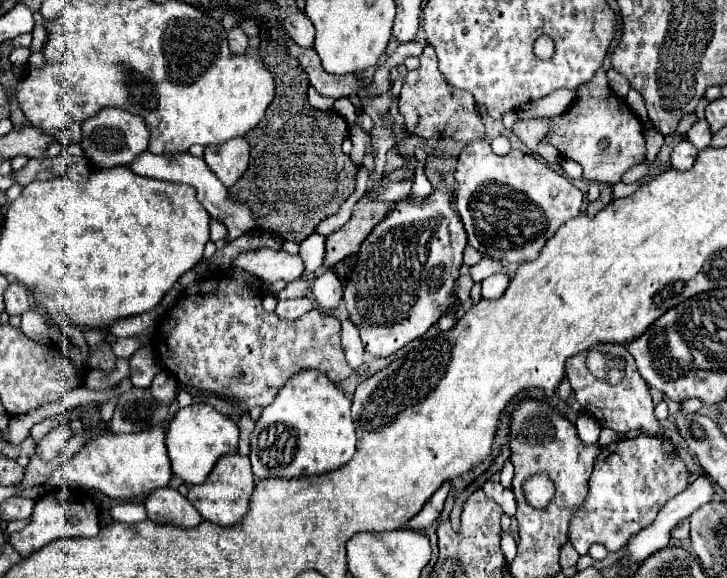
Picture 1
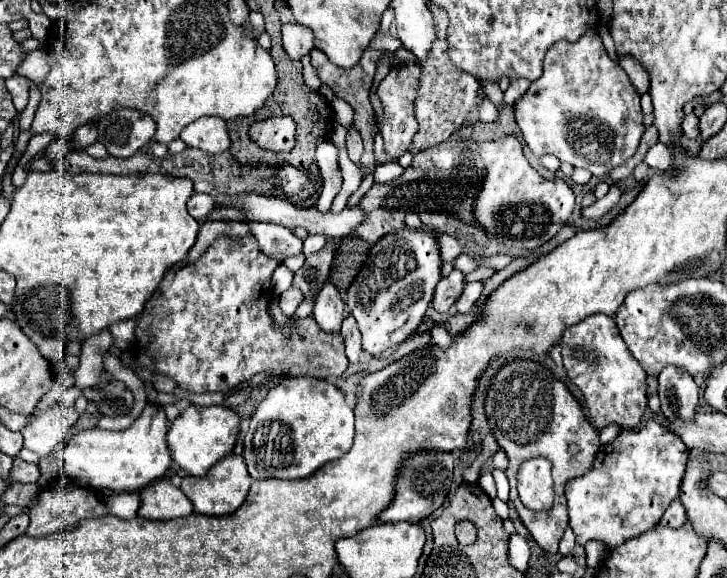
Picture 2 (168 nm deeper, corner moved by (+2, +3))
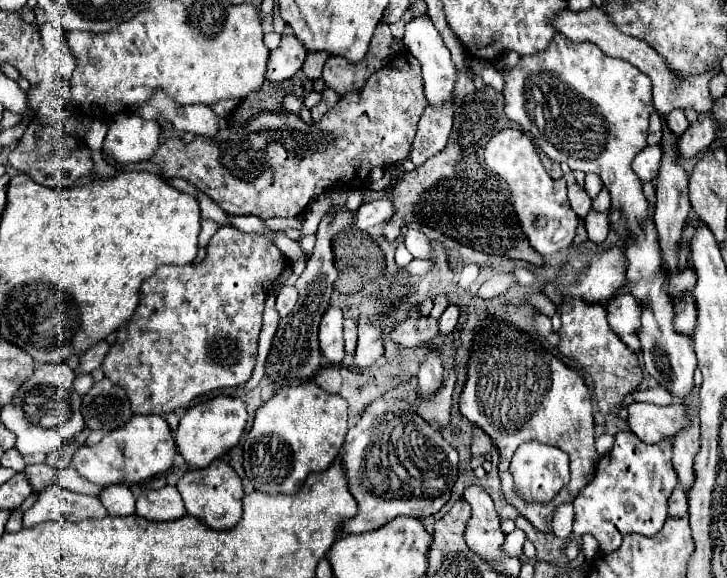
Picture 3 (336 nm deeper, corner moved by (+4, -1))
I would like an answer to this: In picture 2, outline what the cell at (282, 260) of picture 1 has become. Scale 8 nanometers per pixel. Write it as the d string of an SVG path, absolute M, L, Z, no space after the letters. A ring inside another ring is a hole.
M252 223L252 235L258 239L262 253L278 263L284 263L288 257L302 255L302 239L298 239L286 227Z

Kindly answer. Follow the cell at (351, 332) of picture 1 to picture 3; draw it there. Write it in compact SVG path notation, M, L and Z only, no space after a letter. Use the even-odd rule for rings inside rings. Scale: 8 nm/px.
M344 319L344 341L346 341L346 353L352 357L356 349L356 321Z

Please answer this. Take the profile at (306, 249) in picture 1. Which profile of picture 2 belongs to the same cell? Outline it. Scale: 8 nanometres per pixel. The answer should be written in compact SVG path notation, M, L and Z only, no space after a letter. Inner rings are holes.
M308 235L304 239L304 255L310 255L310 253L320 251L326 245L326 241L328 241L326 235Z

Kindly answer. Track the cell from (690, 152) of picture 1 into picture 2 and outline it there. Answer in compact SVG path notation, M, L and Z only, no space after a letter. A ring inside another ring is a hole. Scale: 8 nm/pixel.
M656 143L654 147L650 147L648 155L646 155L646 163L658 171L668 171L672 167L672 161L674 157L678 155L678 149L676 147L670 147L670 145L664 145L664 143Z

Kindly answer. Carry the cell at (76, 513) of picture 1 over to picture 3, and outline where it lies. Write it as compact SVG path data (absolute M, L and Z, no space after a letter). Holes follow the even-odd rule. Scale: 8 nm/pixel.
M60 485L40 491L38 501L24 513L24 527L34 527L44 521L84 521L104 519L108 513L98 497L72 493Z

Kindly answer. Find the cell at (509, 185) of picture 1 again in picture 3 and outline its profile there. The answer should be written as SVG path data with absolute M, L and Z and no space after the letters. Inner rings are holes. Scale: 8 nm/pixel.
M504 129L488 141L484 149L484 159L490 165L490 169L510 185L514 211L518 213L520 227L526 233L530 245L538 253L542 253L542 257L556 255L558 251L570 247L578 227L578 215L572 211L568 203L566 181L554 181L546 173L538 157L538 151L532 143L532 137L520 129Z

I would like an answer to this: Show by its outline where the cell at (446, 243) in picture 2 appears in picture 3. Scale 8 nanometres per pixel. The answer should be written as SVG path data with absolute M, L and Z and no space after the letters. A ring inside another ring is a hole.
M408 229L406 235L404 235L404 243L406 243L406 249L414 257L418 257L418 259L428 259L430 257L430 241L422 231Z

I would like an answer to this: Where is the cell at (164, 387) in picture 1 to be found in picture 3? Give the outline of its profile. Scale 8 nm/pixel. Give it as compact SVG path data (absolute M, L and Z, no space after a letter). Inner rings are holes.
M134 415L124 427L106 433L98 445L94 447L82 445L76 451L72 465L84 479L100 487L118 483L134 485L168 471L174 463L174 455L176 455L176 443L166 419L162 415Z

